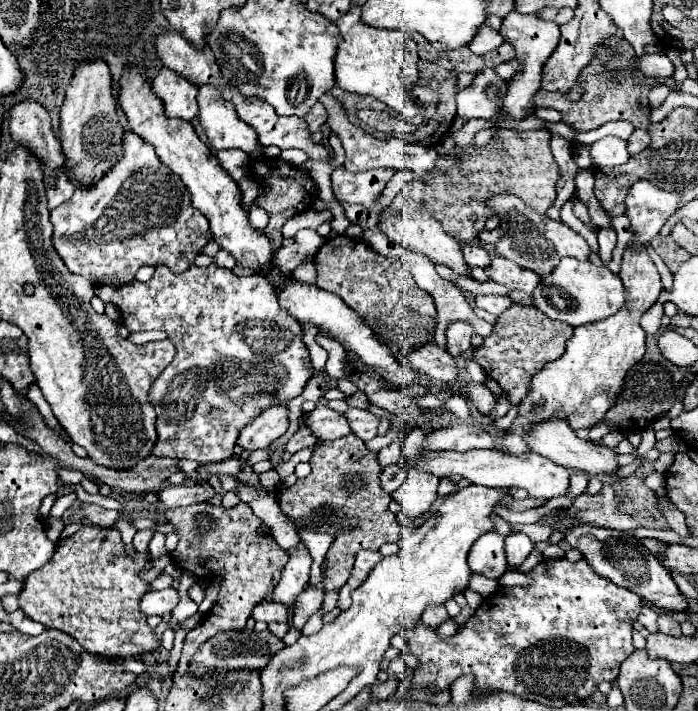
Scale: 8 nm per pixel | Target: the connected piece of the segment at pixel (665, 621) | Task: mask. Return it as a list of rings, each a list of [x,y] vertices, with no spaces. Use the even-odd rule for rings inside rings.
[[[663,612],[663,614],[659,616],[659,630],[661,630],[663,634],[669,634],[669,636],[681,636],[681,626],[679,626],[679,622],[671,620],[671,616],[669,616],[667,612]]]

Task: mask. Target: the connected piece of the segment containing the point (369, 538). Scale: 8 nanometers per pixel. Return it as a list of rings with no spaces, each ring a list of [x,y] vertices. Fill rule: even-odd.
[[[349,434],[341,440],[321,440],[309,460],[313,472],[307,478],[297,480],[291,488],[279,494],[281,512],[297,526],[309,528],[313,532],[327,532],[335,536],[327,552],[327,572],[325,572],[325,590],[339,590],[353,568],[353,560],[359,550],[379,550],[387,542],[397,542],[401,526],[395,514],[387,508],[393,500],[387,492],[379,488],[379,462],[377,454],[371,454],[365,448],[365,442]],[[341,476],[361,478],[365,476],[365,492],[347,494],[341,490]],[[349,526],[357,526],[351,532],[343,532]]]

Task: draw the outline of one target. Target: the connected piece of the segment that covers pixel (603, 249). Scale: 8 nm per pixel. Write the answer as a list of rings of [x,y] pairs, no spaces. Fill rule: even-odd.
[[[599,230],[599,258],[603,264],[611,262],[611,252],[617,244],[617,234],[615,230]]]

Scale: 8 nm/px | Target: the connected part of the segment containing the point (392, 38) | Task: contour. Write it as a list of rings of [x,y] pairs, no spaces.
[[[351,8],[337,22],[339,34],[343,36],[335,54],[335,84],[353,94],[373,96],[387,106],[405,112],[411,106],[411,88],[419,80],[417,70],[417,44],[405,32],[373,28],[361,22],[361,10]]]

